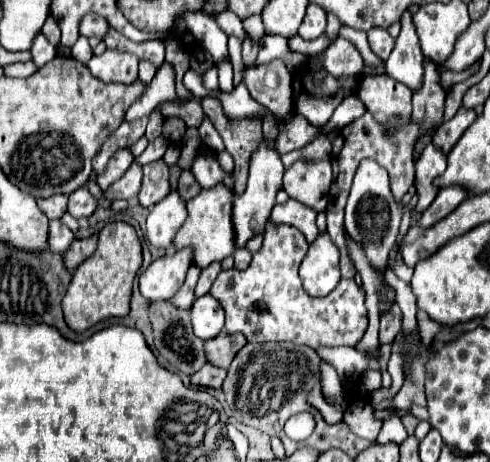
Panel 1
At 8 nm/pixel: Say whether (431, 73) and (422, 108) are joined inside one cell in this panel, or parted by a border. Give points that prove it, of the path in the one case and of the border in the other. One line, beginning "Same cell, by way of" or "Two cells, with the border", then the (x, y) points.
Same cell, by way of (422, 106)

